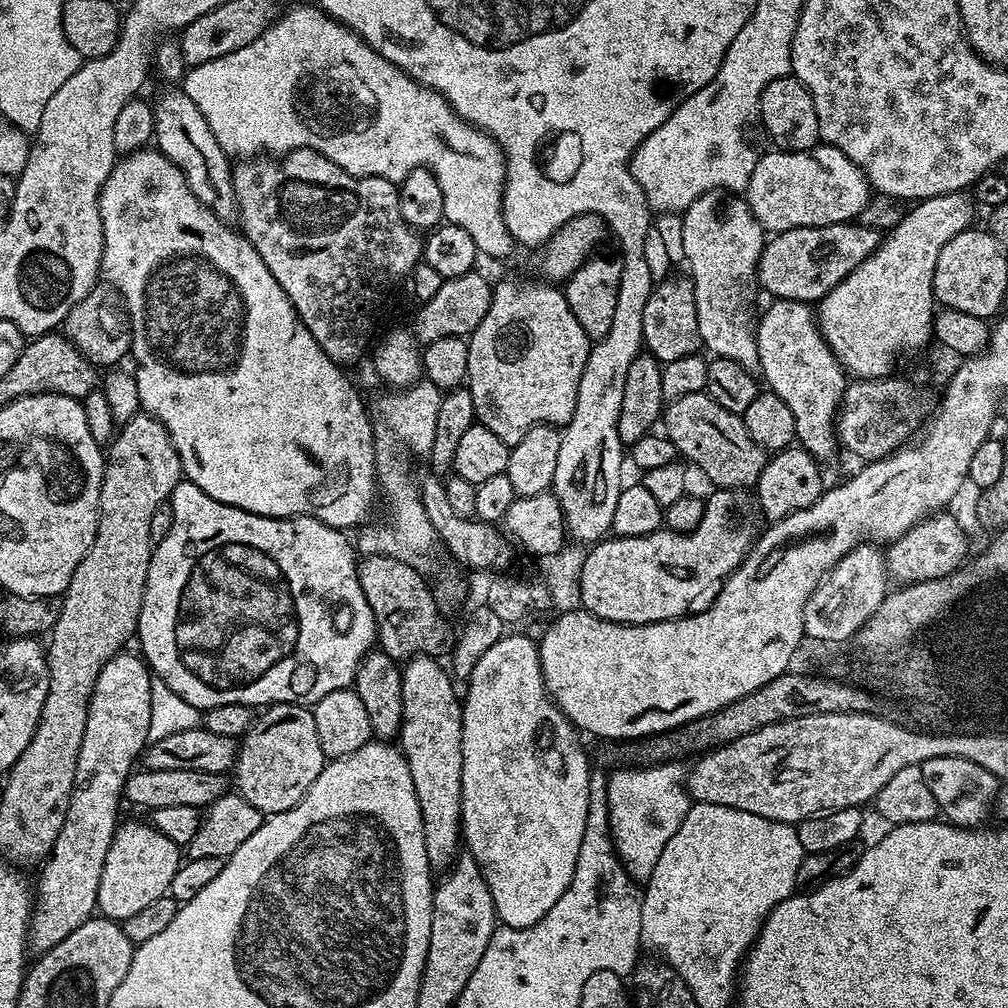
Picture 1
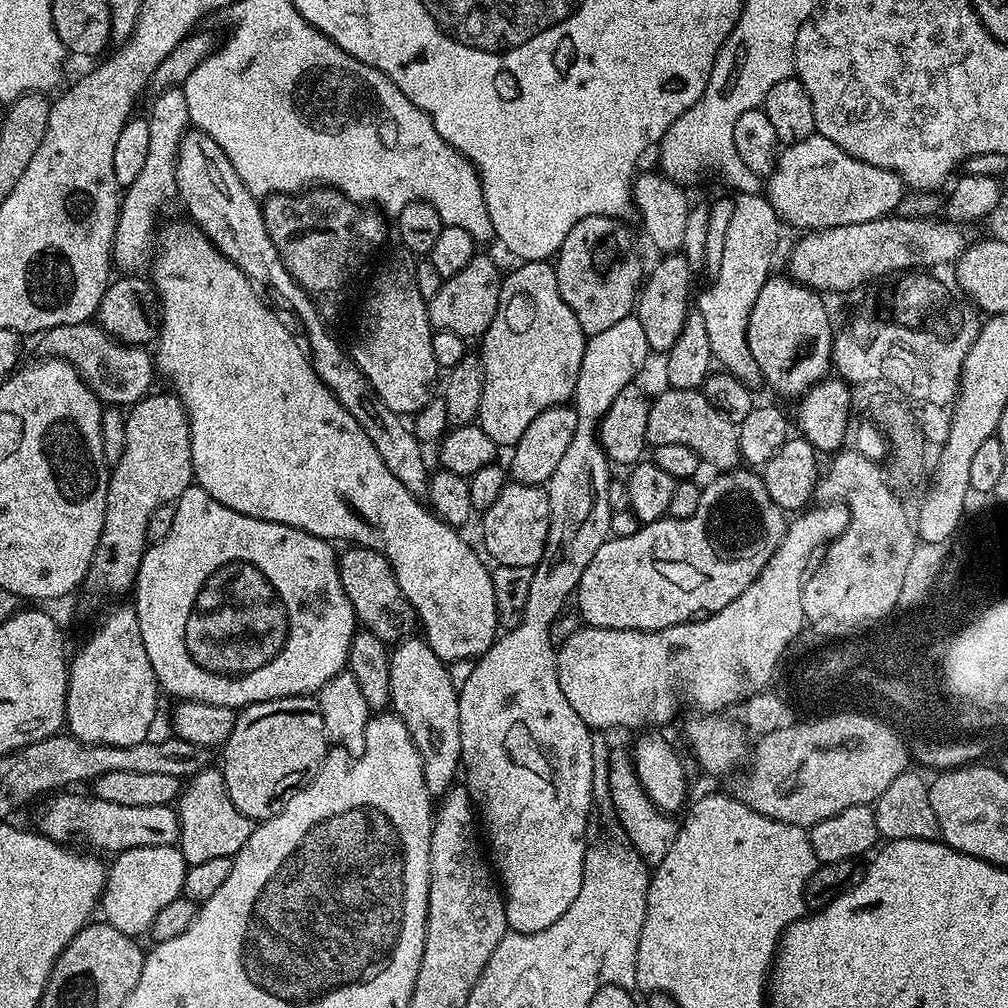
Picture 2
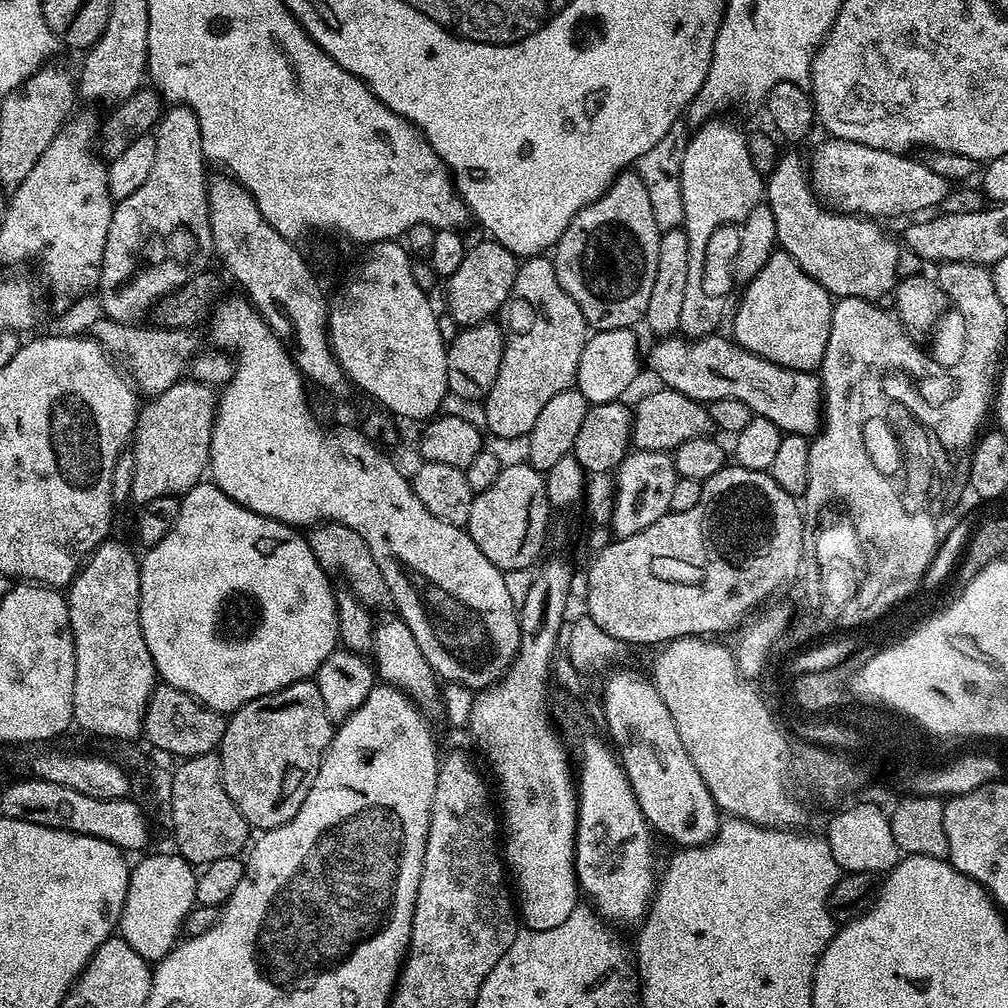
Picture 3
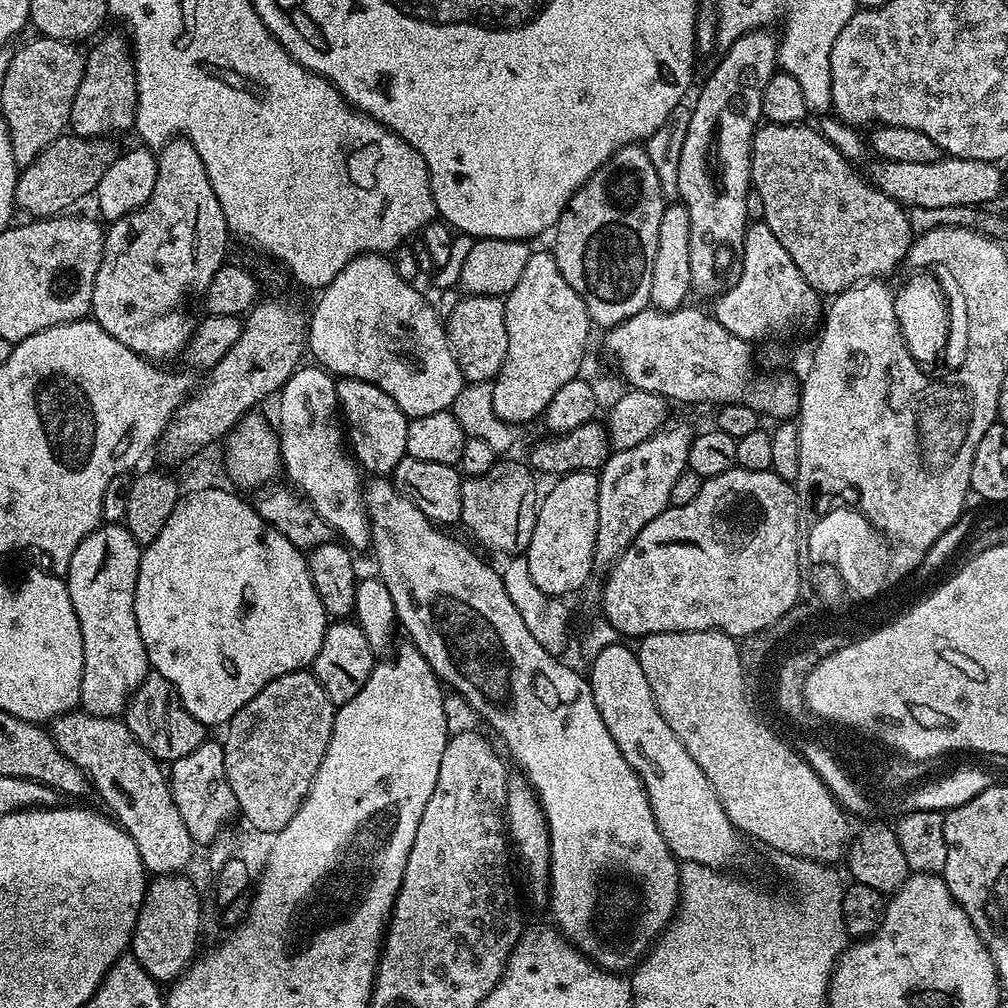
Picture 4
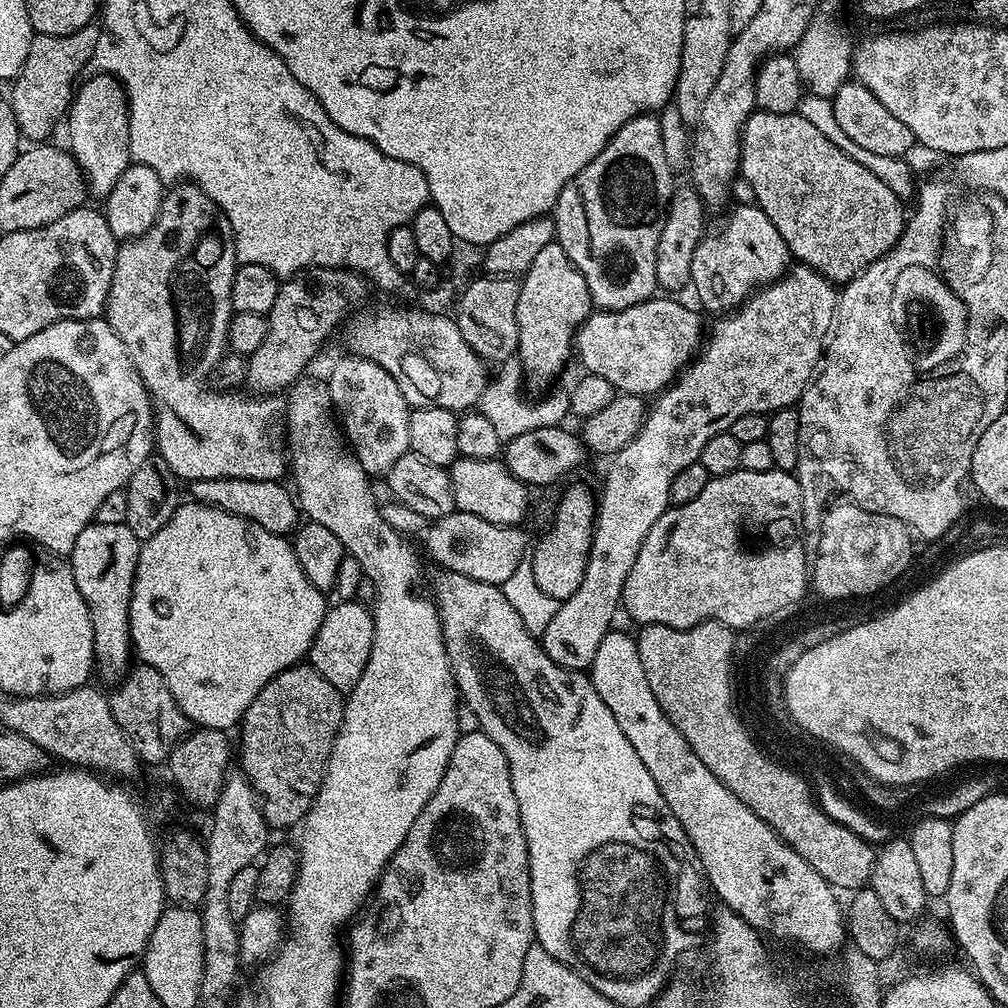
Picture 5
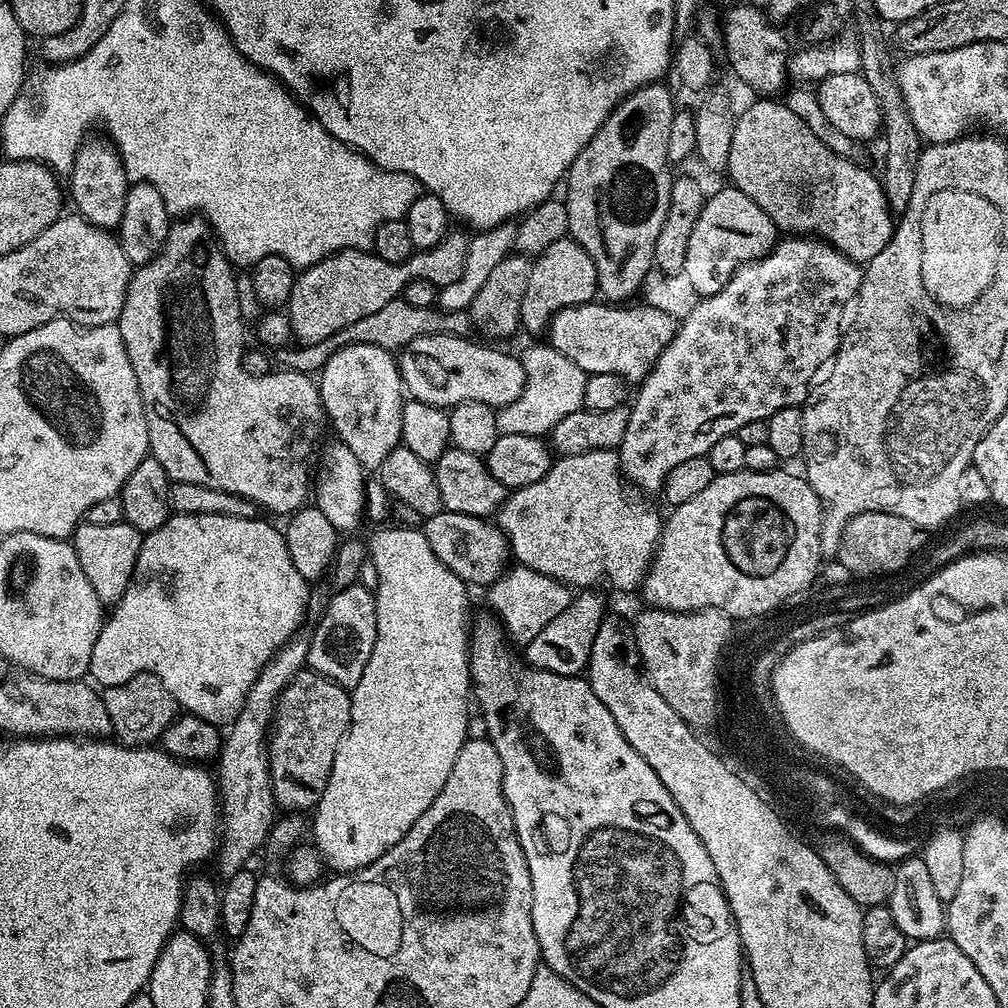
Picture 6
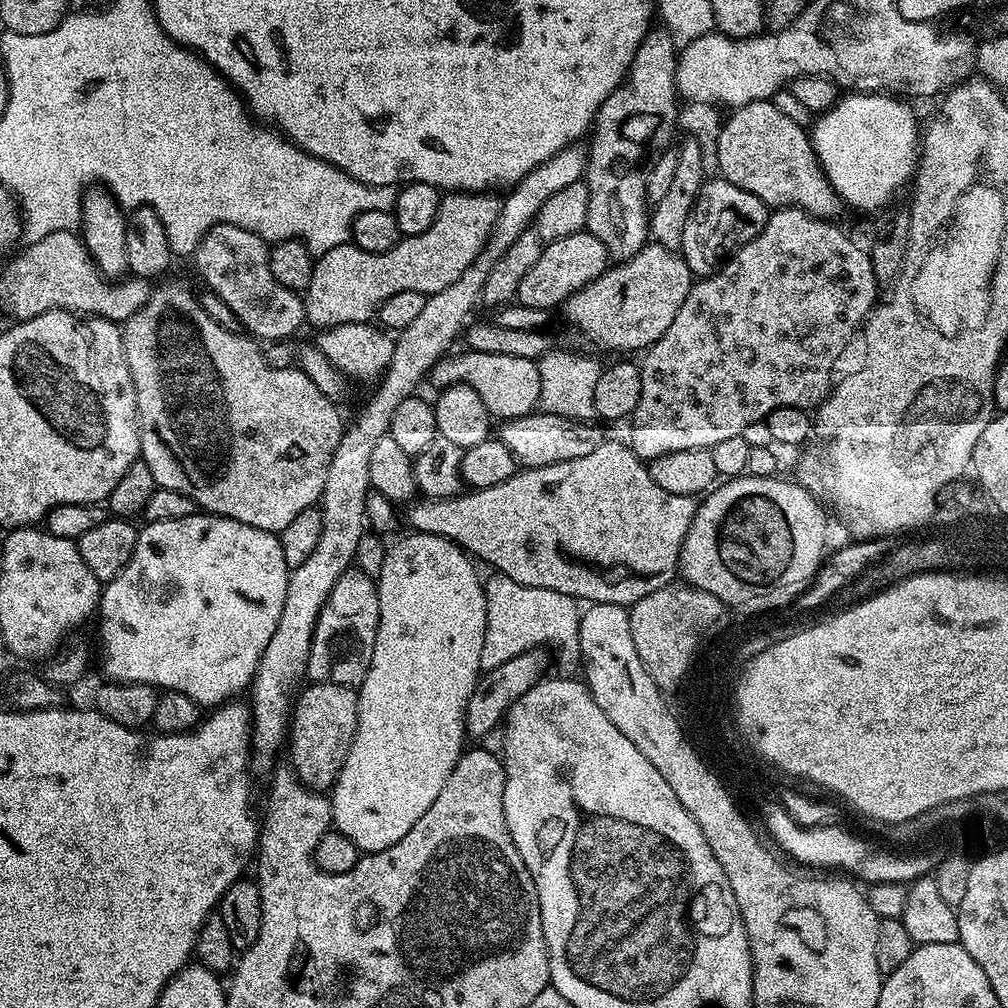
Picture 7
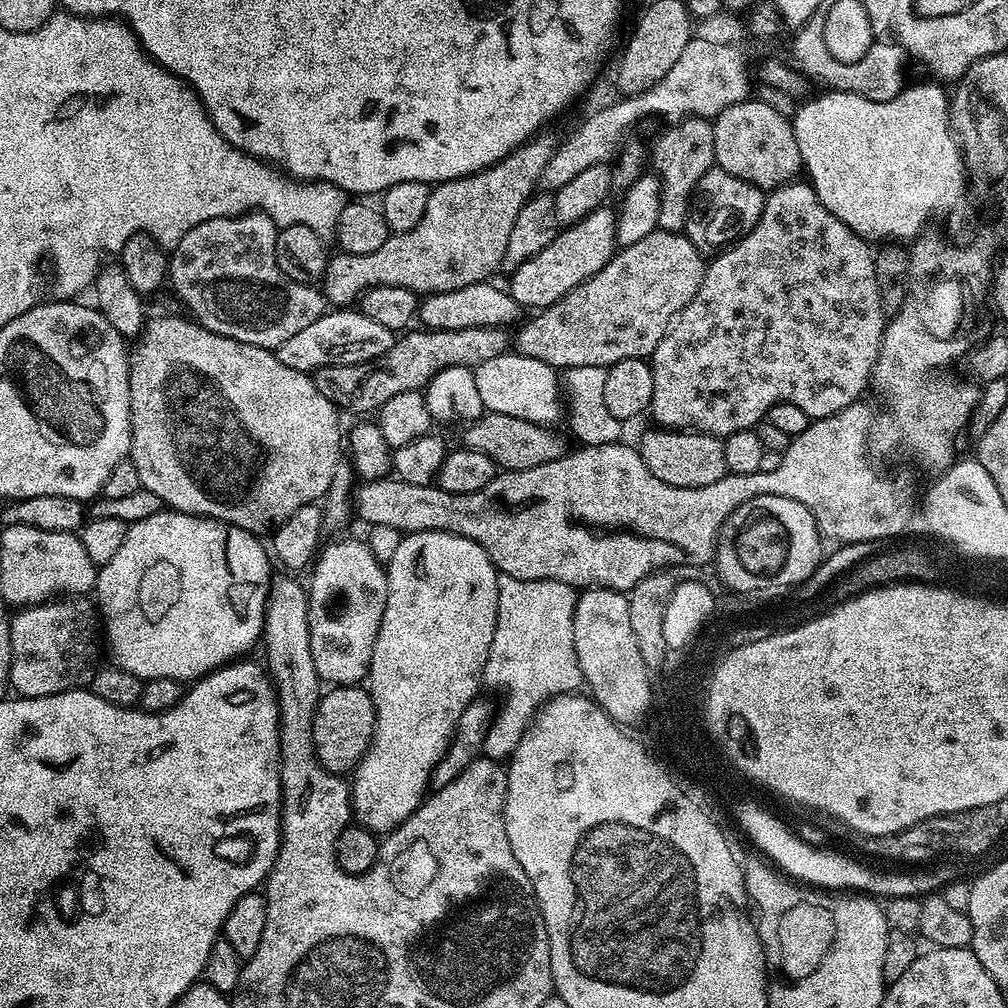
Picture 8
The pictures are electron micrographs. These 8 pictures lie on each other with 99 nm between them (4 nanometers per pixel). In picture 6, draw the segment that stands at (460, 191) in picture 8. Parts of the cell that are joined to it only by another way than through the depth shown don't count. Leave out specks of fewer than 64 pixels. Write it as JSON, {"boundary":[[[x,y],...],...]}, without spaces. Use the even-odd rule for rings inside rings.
{"boundary":[[[452,230],[442,238],[442,242],[438,242],[438,246],[413,251],[412,257],[403,260],[401,264],[386,262],[382,258],[378,258],[375,252],[359,248],[344,248],[341,252],[322,257],[317,264],[311,264],[297,275],[294,290],[290,290],[286,311],[293,337],[301,345],[322,342],[330,335],[337,334],[338,330],[343,330],[346,326],[361,321],[370,314],[377,313],[386,303],[397,299],[411,280],[425,279],[426,282],[435,284],[437,289],[450,286],[450,282],[454,282],[462,275],[462,265],[466,262],[468,242],[467,235],[463,236],[462,233]]]}

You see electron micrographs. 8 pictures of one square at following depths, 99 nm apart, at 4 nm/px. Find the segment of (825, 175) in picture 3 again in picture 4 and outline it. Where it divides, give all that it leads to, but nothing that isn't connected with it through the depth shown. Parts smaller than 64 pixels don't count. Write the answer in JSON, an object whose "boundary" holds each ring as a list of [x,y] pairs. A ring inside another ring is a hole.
{"boundary":[[[941,158],[934,162],[883,161],[876,172],[874,184],[897,203],[908,208],[922,206],[982,206],[1005,191],[1004,176],[995,163],[986,160]]]}

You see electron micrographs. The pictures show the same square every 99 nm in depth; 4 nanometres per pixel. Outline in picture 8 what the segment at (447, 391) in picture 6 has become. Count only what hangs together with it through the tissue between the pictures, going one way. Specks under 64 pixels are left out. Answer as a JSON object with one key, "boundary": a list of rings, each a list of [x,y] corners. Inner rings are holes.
{"boundary":[[[505,354],[490,358],[490,362],[482,362],[482,366],[474,371],[478,382],[478,395],[482,397],[487,411],[510,414],[514,418],[545,426],[555,425],[555,420],[562,416],[562,380],[557,369],[551,368],[546,362],[538,362],[538,358],[526,358],[519,354]]]}

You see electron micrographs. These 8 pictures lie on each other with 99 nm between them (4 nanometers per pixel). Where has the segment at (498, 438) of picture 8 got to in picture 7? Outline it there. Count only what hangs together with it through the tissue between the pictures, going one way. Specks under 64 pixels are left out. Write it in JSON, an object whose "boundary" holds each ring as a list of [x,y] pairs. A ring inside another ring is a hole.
{"boundary":[[[533,410],[526,416],[503,421],[499,425],[500,432],[498,428],[498,438],[514,454],[517,465],[524,468],[541,468],[542,466],[554,466],[554,462],[570,462],[570,458],[583,458],[585,454],[598,450],[598,446],[606,439],[606,433],[599,426],[601,427],[599,423],[592,420],[576,420],[574,417],[562,417],[560,414]]]}

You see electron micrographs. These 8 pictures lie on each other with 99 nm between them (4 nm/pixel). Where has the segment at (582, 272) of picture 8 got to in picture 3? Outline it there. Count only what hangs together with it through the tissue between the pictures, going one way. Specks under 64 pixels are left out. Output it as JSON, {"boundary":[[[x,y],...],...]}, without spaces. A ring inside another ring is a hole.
{"boundary":[[[547,255],[529,256],[520,264],[514,278],[514,290],[502,309],[504,349],[498,378],[490,386],[490,394],[482,401],[485,429],[500,440],[527,437],[538,414],[554,394],[573,387],[578,374],[578,362],[590,329],[578,310],[578,302],[562,290],[558,274]]]}

